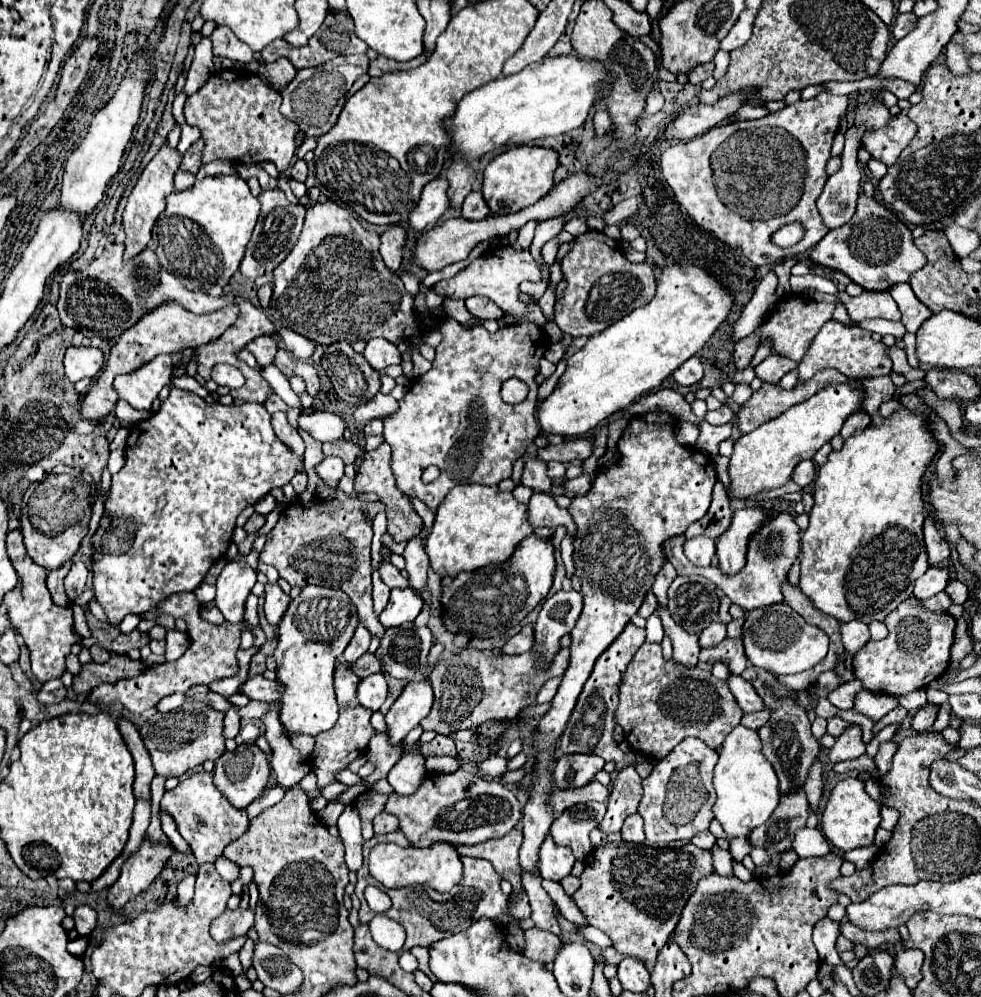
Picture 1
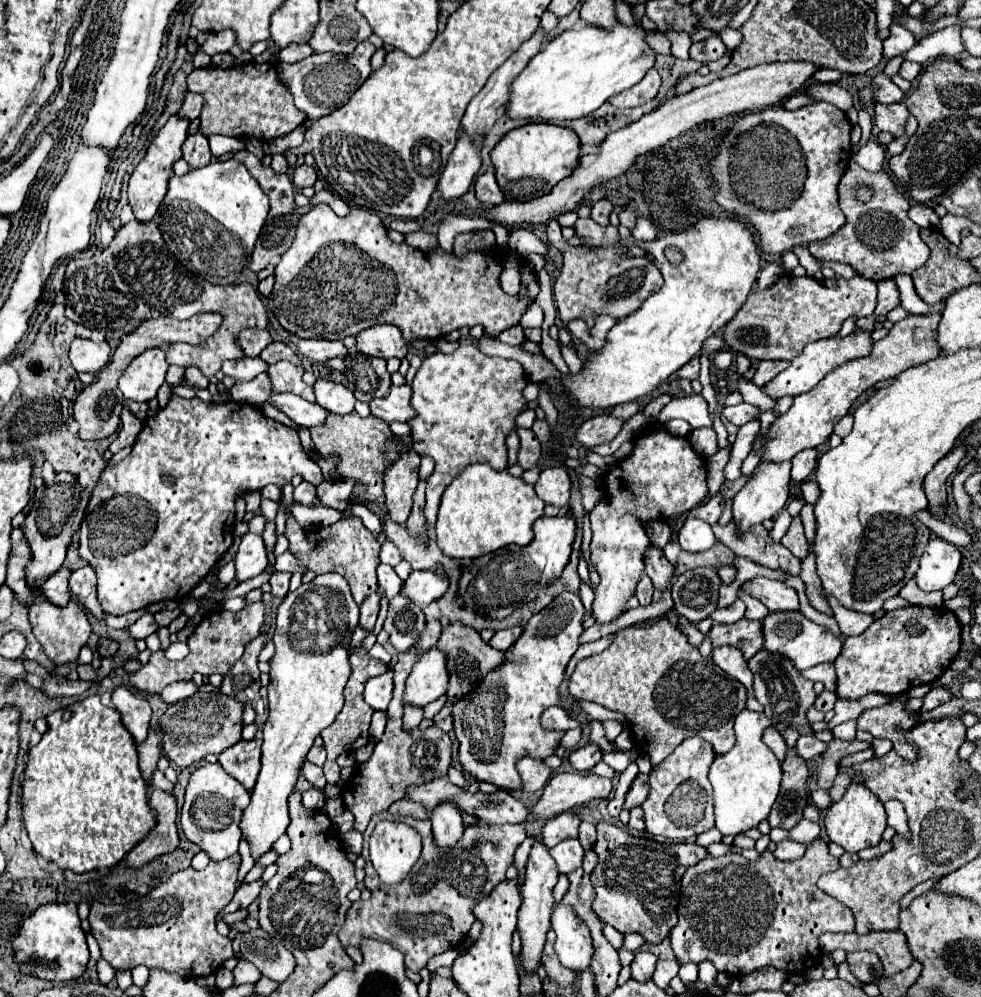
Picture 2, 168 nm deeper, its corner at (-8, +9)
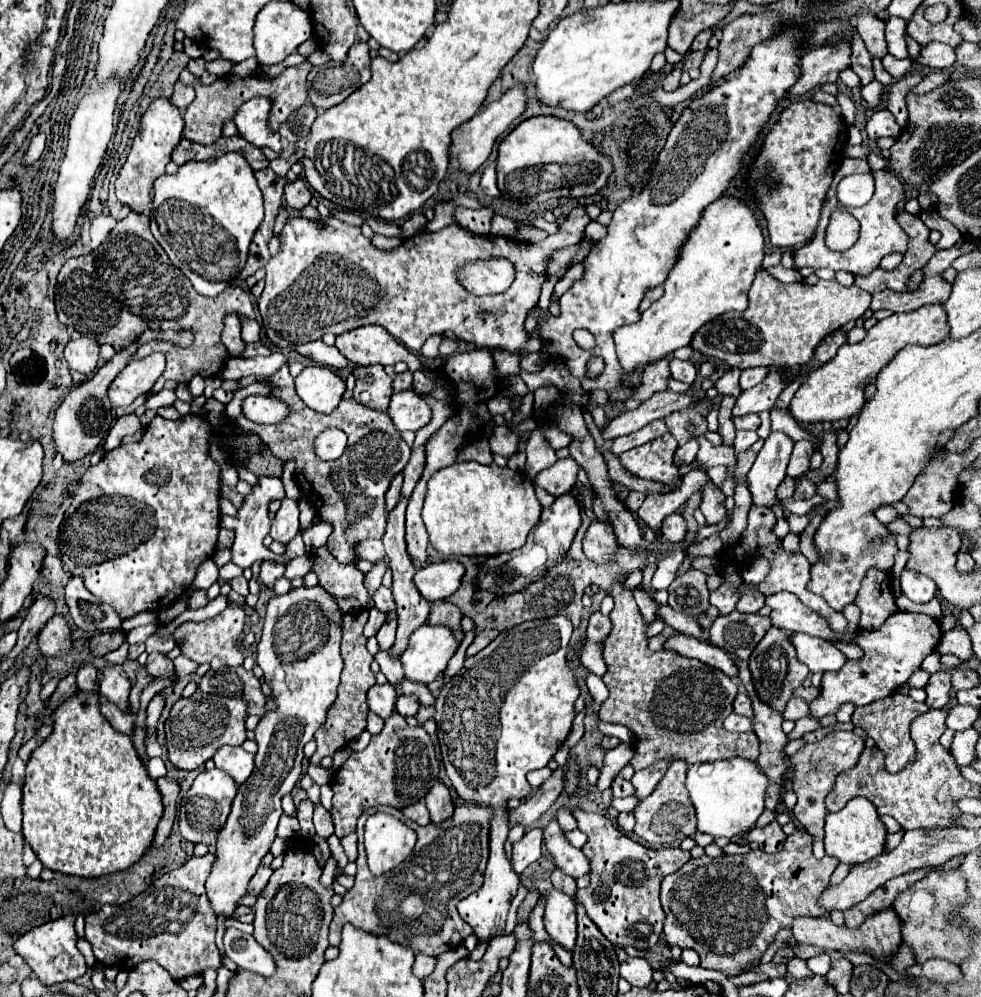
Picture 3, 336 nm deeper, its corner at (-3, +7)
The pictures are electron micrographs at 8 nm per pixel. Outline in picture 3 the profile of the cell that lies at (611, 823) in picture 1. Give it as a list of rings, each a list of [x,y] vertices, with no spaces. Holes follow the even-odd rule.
[[[658,762],[658,764],[654,764],[654,766],[650,766],[650,768],[644,768],[644,770],[640,770],[640,772],[636,772],[634,776],[632,776],[632,784],[634,784],[634,788],[636,788],[636,792],[634,792],[634,796],[638,798],[638,800],[644,800],[646,796],[650,796],[652,792],[654,792],[654,788],[656,788],[656,784],[662,780],[662,776],[664,776],[664,772],[668,770],[668,762]]]

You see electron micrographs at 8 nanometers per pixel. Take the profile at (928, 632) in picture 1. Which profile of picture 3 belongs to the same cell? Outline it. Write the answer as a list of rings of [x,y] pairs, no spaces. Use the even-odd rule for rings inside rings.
[[[896,612],[886,618],[886,622],[876,630],[858,630],[854,644],[862,648],[864,656],[858,660],[846,660],[842,670],[826,672],[820,686],[820,696],[810,704],[812,716],[836,714],[840,706],[854,704],[866,706],[874,700],[894,694],[908,678],[922,666],[924,658],[930,656],[942,640],[940,622],[926,614]]]

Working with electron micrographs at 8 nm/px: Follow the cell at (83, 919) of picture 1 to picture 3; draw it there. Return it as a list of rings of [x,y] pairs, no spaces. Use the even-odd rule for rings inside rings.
[[[210,852],[202,858],[190,858],[182,868],[176,868],[158,880],[150,888],[146,888],[136,898],[128,900],[122,906],[102,906],[102,910],[92,912],[86,916],[86,940],[92,944],[94,956],[102,966],[116,966],[116,968],[128,968],[132,970],[142,960],[156,960],[160,966],[164,966],[174,980],[184,980],[188,976],[202,974],[204,970],[212,968],[218,970],[222,956],[216,946],[216,914],[212,910],[212,904],[208,902],[206,894],[206,878],[212,872],[212,866],[216,862],[216,856]]]

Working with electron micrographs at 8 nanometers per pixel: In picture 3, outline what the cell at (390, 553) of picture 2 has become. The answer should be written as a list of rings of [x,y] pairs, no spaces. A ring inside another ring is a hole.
[[[368,540],[368,542],[360,542],[360,556],[364,560],[370,560],[370,562],[380,562],[380,560],[386,560],[386,554],[384,554],[384,546],[380,540]]]

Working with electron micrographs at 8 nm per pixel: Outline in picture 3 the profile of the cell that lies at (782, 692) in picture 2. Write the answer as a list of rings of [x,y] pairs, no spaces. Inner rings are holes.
[[[770,628],[766,632],[766,636],[762,638],[762,642],[754,648],[748,666],[752,672],[752,682],[756,688],[756,694],[762,702],[766,702],[772,710],[776,710],[778,714],[782,714],[786,710],[788,700],[794,698],[794,690],[802,686],[802,682],[808,678],[810,670],[798,662],[796,652],[792,650],[792,644],[788,642],[790,632],[780,630],[780,628]]]

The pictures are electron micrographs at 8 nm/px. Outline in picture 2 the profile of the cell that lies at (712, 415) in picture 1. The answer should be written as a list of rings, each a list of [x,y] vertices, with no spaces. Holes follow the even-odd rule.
[[[737,404],[737,406],[727,406],[721,410],[721,414],[735,426],[743,426],[751,420],[757,420],[759,418],[759,408],[757,406],[751,406],[751,404]]]

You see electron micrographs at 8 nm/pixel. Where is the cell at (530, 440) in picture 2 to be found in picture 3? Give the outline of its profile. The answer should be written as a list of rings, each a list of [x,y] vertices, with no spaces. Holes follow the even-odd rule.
[[[496,426],[494,434],[490,436],[492,452],[500,454],[500,456],[506,456],[506,458],[512,458],[518,452],[520,442],[522,442],[522,438],[506,426]]]

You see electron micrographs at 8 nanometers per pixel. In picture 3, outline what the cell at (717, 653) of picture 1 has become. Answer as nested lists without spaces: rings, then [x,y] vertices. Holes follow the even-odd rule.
[[[732,612],[728,616],[718,616],[710,626],[710,644],[740,660],[748,660],[770,626],[770,618],[758,614]]]

